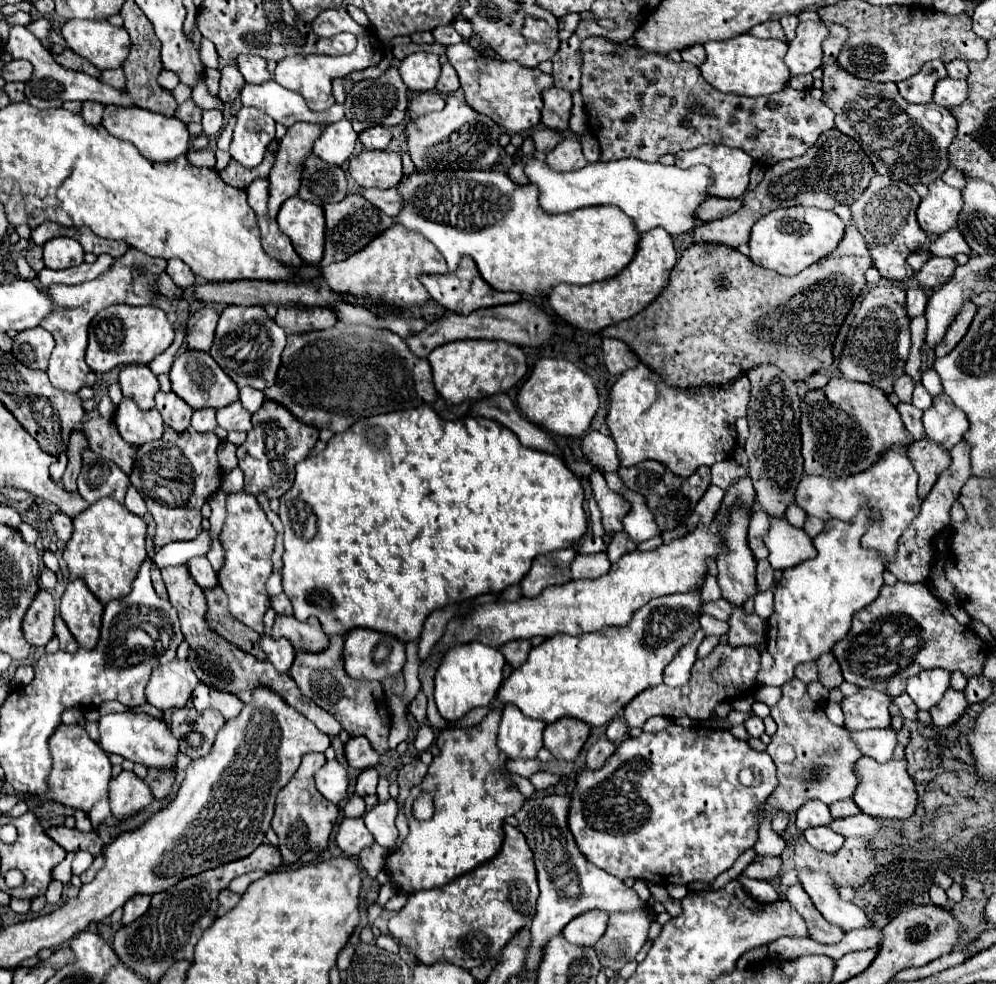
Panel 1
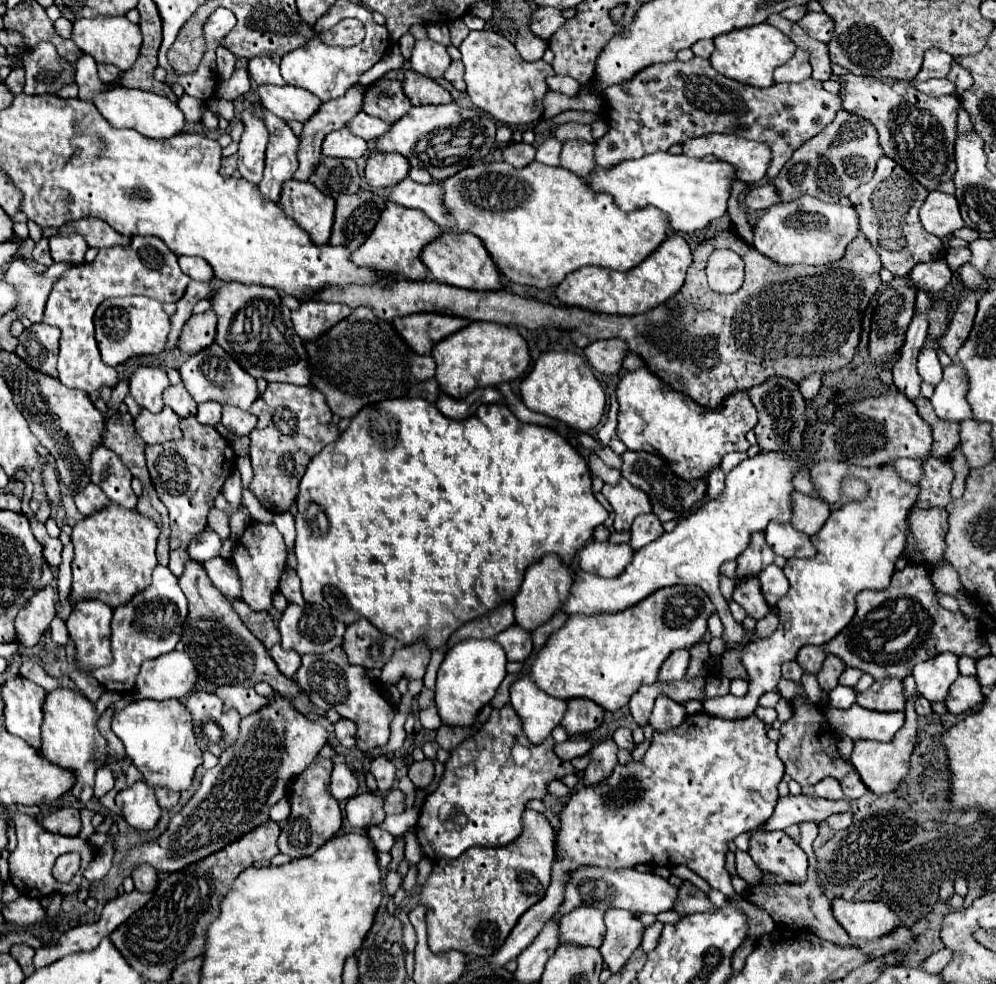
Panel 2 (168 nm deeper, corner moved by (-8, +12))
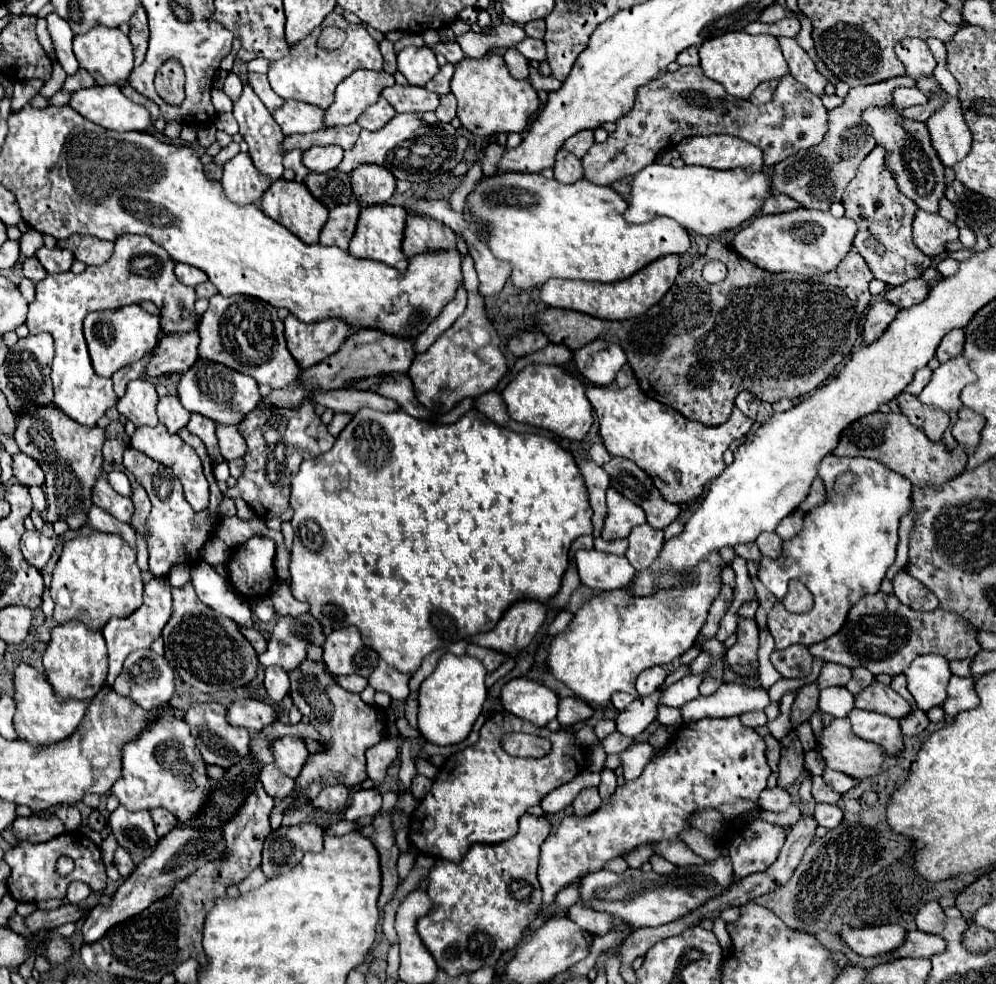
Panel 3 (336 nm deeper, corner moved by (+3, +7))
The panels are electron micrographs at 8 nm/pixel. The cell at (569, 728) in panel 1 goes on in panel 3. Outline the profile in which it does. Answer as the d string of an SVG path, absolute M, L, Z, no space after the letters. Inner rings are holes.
M566 697L560 699L560 707L558 707L558 721L562 727L572 727L580 721L586 721L592 717L592 707L588 703L584 703L582 699L576 697Z

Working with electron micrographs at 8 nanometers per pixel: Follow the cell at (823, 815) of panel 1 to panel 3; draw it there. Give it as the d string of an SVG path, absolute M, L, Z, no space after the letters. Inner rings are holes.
M812 777L812 797L816 803L838 803L840 799L840 795L836 795L822 777Z

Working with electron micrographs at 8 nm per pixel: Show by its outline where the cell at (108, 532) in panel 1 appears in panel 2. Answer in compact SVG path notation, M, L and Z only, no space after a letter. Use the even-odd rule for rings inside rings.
M111 504L91 518L83 518L73 526L71 542L75 546L73 558L73 584L67 602L57 602L57 614L67 620L81 600L101 600L111 608L127 604L135 594L147 590L151 584L151 572L157 566L155 546L159 528L149 518L139 516L133 510L125 510L119 504Z

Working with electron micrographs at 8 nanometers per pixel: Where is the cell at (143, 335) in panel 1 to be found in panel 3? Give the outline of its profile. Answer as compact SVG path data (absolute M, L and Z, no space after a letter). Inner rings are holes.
M126 305L120 309L104 309L88 313L84 319L84 337L88 343L88 351L92 357L94 371L100 377L112 377L114 371L140 361L146 353L150 353L158 341L160 317L146 313L140 305Z

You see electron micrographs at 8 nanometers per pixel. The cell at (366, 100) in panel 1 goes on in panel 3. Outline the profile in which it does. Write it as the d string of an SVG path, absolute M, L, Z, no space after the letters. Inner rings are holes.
M380 97L378 103L374 103L372 107L368 107L360 117L358 117L358 125L366 131L378 131L382 129L392 117L396 115L394 107L384 99Z

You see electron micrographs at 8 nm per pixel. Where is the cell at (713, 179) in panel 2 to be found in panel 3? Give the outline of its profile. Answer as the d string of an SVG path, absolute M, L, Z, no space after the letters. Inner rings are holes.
M650 163L632 177L624 219L628 223L644 223L658 215L666 215L676 219L684 229L692 229L702 235L716 235L738 227L750 215L758 213L764 195L772 195L770 181L764 173L752 175L742 169L718 171L694 165L676 169L672 165Z

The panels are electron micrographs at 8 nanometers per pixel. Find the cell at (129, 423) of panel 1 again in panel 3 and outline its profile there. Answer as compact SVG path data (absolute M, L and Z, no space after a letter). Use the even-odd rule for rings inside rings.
M156 425L156 427L136 427L134 435L132 435L132 447L142 451L144 455L164 463L166 467L172 467L174 475L182 481L182 487L184 487L184 495L186 495L186 501L190 503L190 507L194 511L204 511L208 507L208 481L202 473L202 463L200 463L200 457L196 455L196 451L186 445L178 435L172 435L164 429L164 425Z

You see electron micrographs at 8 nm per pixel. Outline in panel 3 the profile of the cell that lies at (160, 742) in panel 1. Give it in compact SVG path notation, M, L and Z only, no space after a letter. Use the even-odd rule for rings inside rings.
M168 703L156 705L152 711L154 711L152 723L148 723L146 729L138 737L122 745L122 777L112 785L110 793L116 795L128 811L164 807L172 811L182 823L186 823L200 809L200 803L204 803L204 799L208 797L210 787L208 787L208 777L204 771L204 761L200 759L200 751L196 751L188 723L184 719L174 717Z

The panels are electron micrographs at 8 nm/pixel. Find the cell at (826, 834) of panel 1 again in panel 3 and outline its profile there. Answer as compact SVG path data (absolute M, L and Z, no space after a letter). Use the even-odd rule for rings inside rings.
M816 805L814 819L826 829L834 829L842 823L842 811L836 805Z

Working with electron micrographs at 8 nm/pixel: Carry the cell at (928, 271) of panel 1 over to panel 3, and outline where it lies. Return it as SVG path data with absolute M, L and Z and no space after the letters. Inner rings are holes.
M918 277L918 279L910 279L908 283L890 287L886 291L886 299L890 303L906 309L906 307L912 307L912 305L924 301L928 291L930 291L930 283L926 279L922 279L922 277Z

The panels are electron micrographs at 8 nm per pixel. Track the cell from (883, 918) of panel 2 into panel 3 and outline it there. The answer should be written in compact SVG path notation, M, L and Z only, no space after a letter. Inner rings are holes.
M876 925L876 927L842 927L842 941L856 951L858 955L872 957L880 953L894 951L900 947L900 939L904 939L906 929L900 925Z

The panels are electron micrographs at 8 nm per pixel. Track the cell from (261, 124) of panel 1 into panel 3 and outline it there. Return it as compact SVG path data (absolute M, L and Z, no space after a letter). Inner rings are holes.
M238 153L234 159L230 159L224 165L224 175L220 183L226 195L240 205L256 203L264 195L264 191L270 187L268 179L264 179L256 171L248 153Z

